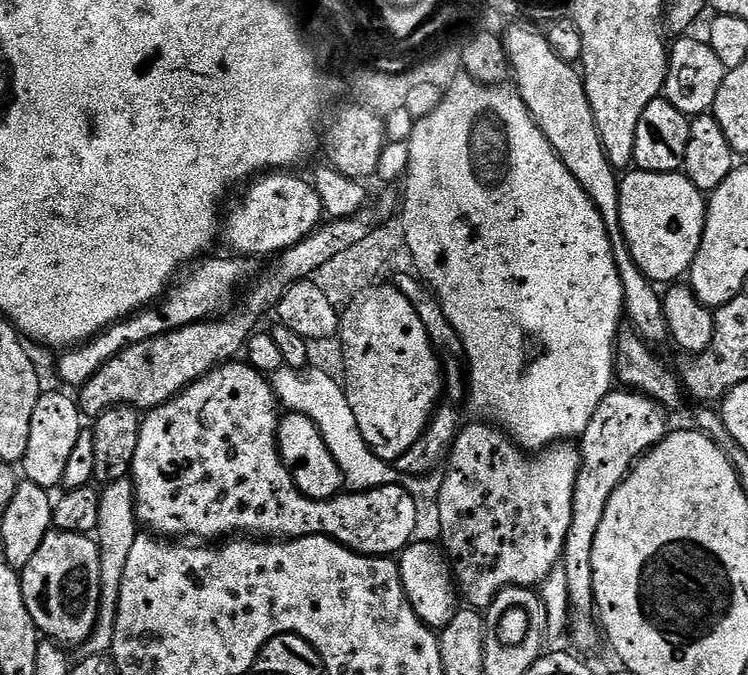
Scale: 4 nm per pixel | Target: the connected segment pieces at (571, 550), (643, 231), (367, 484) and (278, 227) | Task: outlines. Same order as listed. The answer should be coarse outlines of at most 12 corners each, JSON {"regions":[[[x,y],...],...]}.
{"regions":[[[613,390],[579,437],[564,543],[577,653],[602,644],[594,534],[610,494],[670,431],[643,392]],[[683,171],[619,181],[621,230],[642,274],[691,269],[705,193]],[[280,369],[279,403],[318,426],[345,485],[366,492],[398,473],[362,438],[344,385]],[[255,179],[224,218],[237,255],[279,255],[323,223],[307,179]]]}

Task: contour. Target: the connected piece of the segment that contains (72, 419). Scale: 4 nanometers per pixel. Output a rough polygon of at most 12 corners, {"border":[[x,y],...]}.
{"border":[[45,391],[34,406],[26,480],[59,485],[82,431],[79,403]]}

